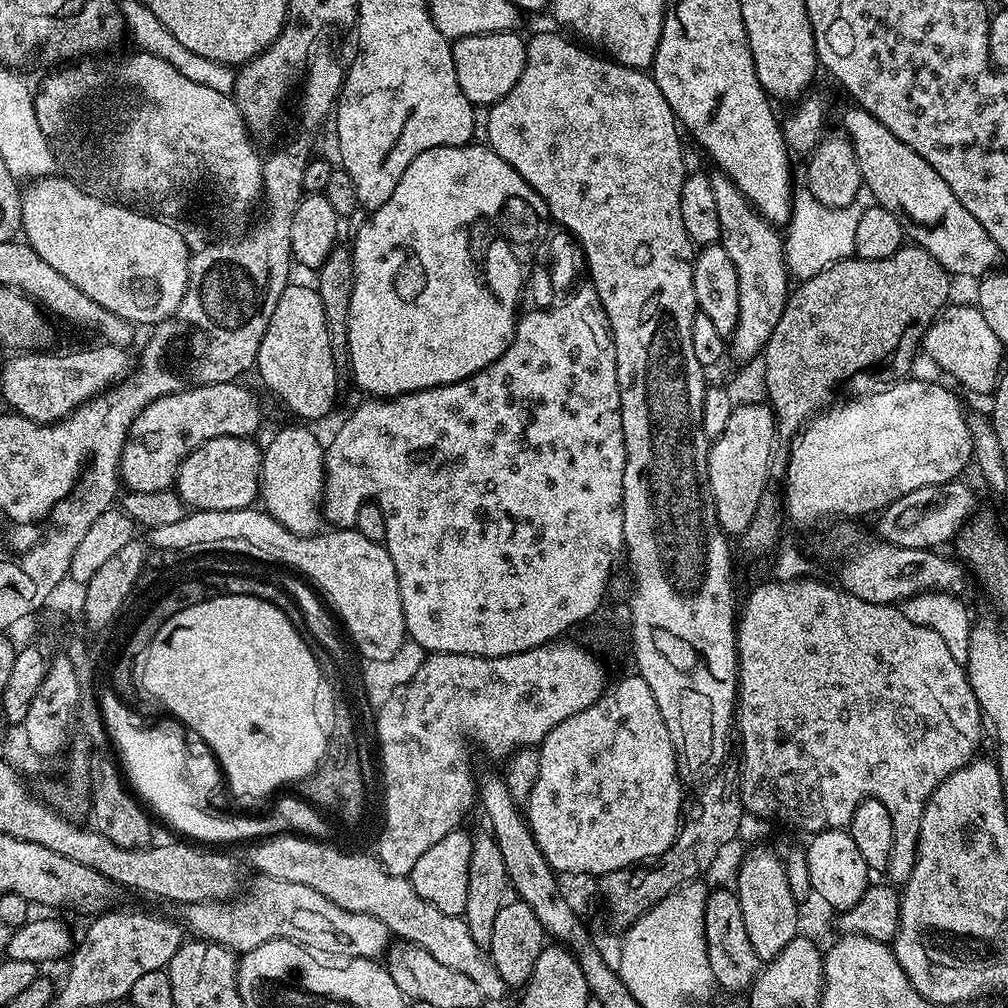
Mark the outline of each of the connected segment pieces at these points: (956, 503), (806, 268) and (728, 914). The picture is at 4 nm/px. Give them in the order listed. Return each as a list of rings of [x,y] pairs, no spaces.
[[[959,479],[948,481],[947,484],[935,484],[914,490],[879,513],[880,521],[876,524],[876,532],[881,541],[903,548],[939,549],[939,544],[955,541],[960,529],[968,523],[977,511],[976,496],[960,484]]]
[[[796,186],[792,190],[792,217],[788,220],[783,233],[784,263],[789,273],[797,281],[803,282],[814,278],[825,268],[831,268],[840,260],[847,260],[854,253],[854,233],[858,230],[858,222],[862,218],[865,205],[857,202],[841,208],[822,206],[810,194],[807,186]]]
[[[731,887],[709,891],[704,915],[706,950],[710,958],[710,970],[717,985],[728,994],[744,994],[751,988],[762,971],[762,962],[754,954],[754,945],[746,934],[746,922],[742,922],[742,906]]]

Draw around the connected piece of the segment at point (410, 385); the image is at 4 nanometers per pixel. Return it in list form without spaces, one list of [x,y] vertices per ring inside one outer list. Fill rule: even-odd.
[[[469,142],[462,146],[442,146],[434,150],[426,150],[406,166],[406,174],[398,178],[398,186],[394,186],[394,194],[386,198],[382,206],[371,209],[368,221],[356,232],[356,241],[350,244],[352,249],[352,261],[354,262],[354,290],[350,294],[350,314],[348,315],[348,362],[352,380],[368,392],[372,398],[391,398],[401,396],[407,392],[417,392],[427,388],[437,388],[453,384],[459,380],[470,378],[476,372],[481,372],[486,366],[490,366],[510,346],[510,342],[516,333],[516,321],[518,311],[516,304],[520,304],[522,297],[516,292],[516,264],[512,264],[512,256],[508,256],[508,248],[498,248],[488,256],[488,268],[482,274],[472,272],[468,268],[468,252],[464,252],[464,224],[472,220],[472,216],[480,216],[480,212],[492,212],[504,196],[512,196],[512,192],[524,196],[524,200],[532,200],[532,204],[539,206],[541,196],[532,190],[523,178],[510,166],[510,162],[504,159],[488,147],[484,142]]]

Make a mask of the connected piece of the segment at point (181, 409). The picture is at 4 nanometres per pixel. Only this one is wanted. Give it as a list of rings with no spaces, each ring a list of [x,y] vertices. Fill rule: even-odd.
[[[243,383],[199,384],[157,396],[128,428],[128,438],[120,455],[123,485],[133,492],[169,489],[182,461],[215,437],[253,437],[262,422],[262,412],[255,396]]]

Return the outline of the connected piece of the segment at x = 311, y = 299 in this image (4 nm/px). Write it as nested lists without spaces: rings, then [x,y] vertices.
[[[289,283],[282,294],[274,302],[274,314],[270,314],[270,326],[266,326],[266,334],[262,338],[262,346],[258,346],[258,354],[254,365],[260,371],[260,380],[293,412],[301,416],[301,421],[320,420],[332,408],[336,400],[336,375],[338,369],[330,354],[330,338],[326,330],[326,313],[322,310],[322,298],[315,287],[304,284]]]

